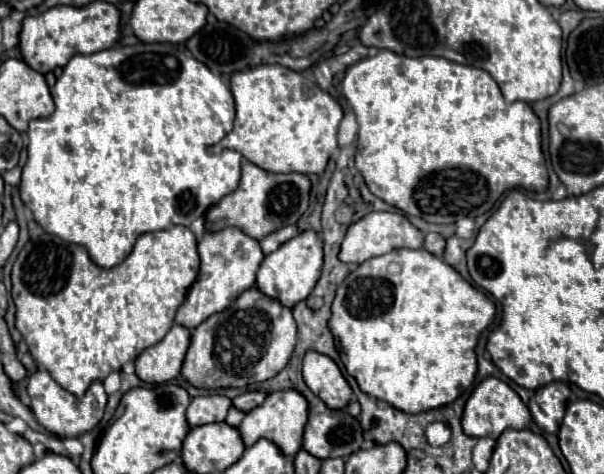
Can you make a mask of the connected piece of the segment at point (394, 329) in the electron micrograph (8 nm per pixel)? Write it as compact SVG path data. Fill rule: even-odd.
M396 249L396 251L386 253L386 255L372 257L372 259L364 261L362 265L358 265L358 269L348 273L348 277L338 285L338 291L336 291L336 297L332 301L330 311L332 311L332 315L328 319L328 327L330 327L334 339L340 345L342 363L344 363L348 375L352 375L356 379L358 387L366 395L370 395L374 399L380 399L380 401L386 401L388 405L392 405L392 407L396 407L396 409L400 409L404 413L422 413L422 411L430 411L430 409L448 405L452 401L456 401L458 395L464 389L470 387L470 383L474 381L474 373L476 373L474 347L478 343L478 335L490 325L490 321L496 315L494 303L484 293L480 293L468 281L458 277L458 273L454 273L454 269L450 269L450 265L446 265L446 261L442 261L440 257L436 257L432 253L426 253L426 249L416 249L416 251L414 249Z

